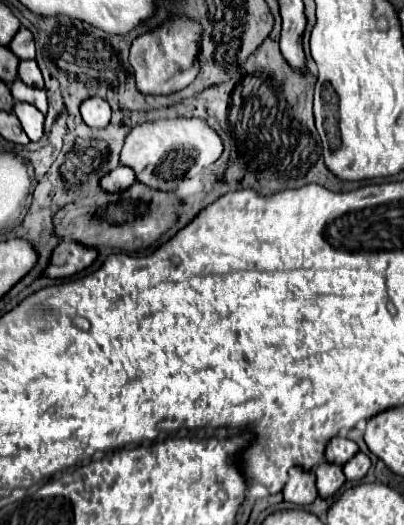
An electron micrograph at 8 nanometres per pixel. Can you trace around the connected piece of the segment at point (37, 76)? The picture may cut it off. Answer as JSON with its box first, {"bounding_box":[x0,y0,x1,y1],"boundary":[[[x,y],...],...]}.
{"bounding_box":[18,60,44,88],"boundary":[[[20,60],[18,64],[18,76],[24,84],[34,88],[44,88],[44,78],[38,70],[38,64],[34,60]]]}

